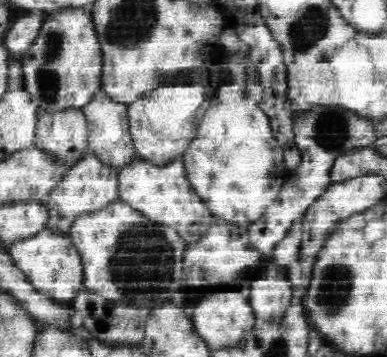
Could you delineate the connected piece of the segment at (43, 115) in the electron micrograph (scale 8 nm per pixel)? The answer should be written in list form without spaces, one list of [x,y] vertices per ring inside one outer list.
[[[48,106],[37,111],[35,143],[42,150],[57,154],[71,167],[88,150],[88,125],[82,107],[66,106],[50,110]]]

